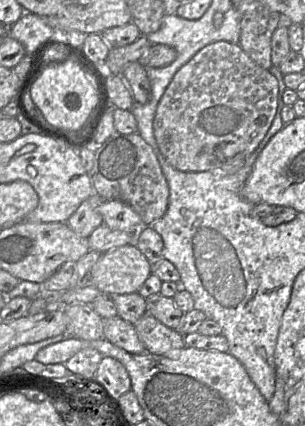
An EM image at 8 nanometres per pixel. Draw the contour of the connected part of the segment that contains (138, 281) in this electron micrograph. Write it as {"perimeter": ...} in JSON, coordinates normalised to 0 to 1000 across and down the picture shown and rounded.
{"perimeter":[[[436,573],[338,594],[298,634],[295,667],[377,695],[452,685],[495,646],[495,617]]]}

